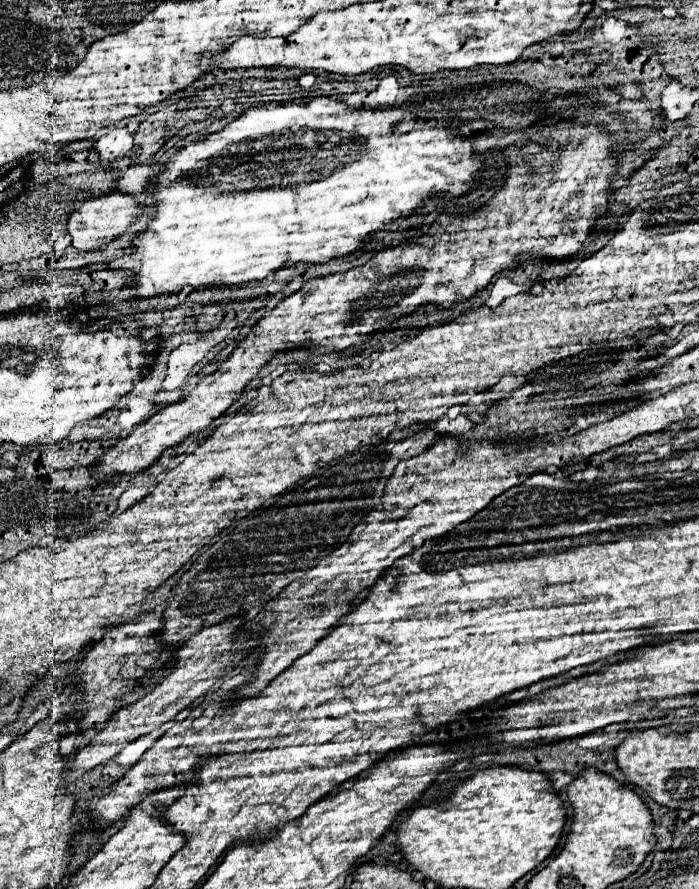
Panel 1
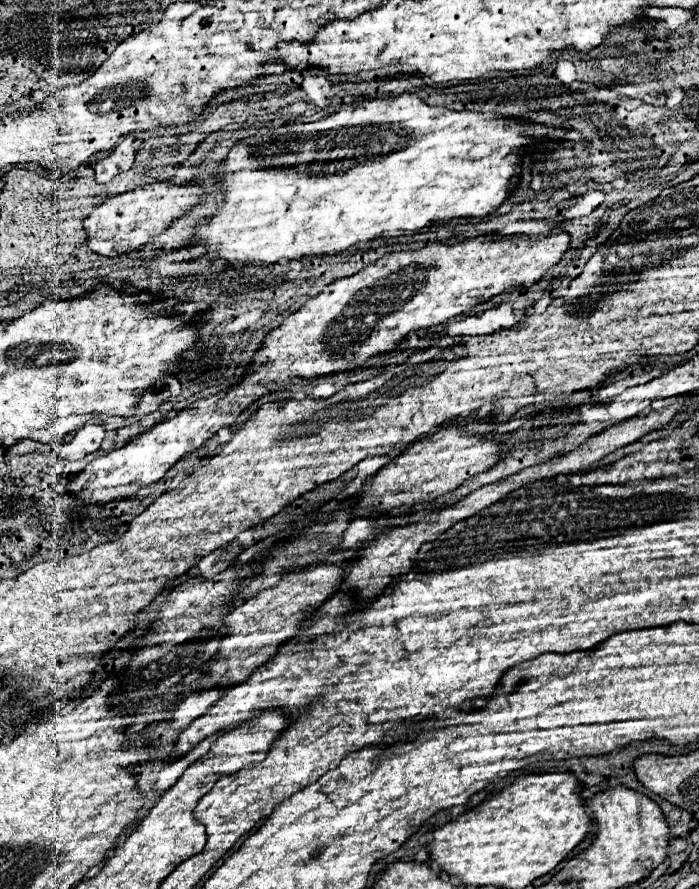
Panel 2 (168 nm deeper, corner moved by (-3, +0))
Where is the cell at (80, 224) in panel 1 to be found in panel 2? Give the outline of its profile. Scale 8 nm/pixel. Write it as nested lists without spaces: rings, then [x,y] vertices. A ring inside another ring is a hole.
[[[154,182],[146,184],[138,190],[118,194],[108,198],[102,206],[94,208],[94,212],[84,220],[84,228],[88,232],[88,248],[96,254],[116,258],[120,254],[128,254],[146,244],[152,236],[162,234],[174,220],[190,212],[196,204],[200,204],[204,188],[200,184],[174,184],[174,182]]]

